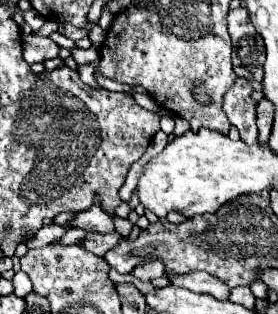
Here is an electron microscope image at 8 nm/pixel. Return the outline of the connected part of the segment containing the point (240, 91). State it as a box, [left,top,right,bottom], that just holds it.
[224,77,256,143]

